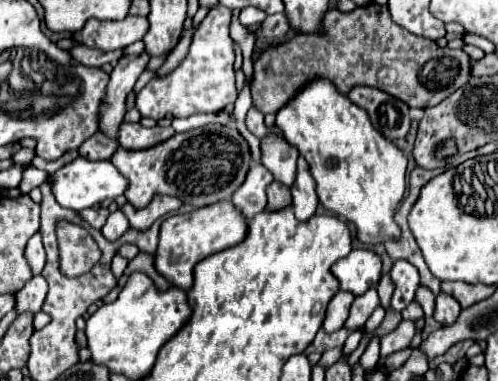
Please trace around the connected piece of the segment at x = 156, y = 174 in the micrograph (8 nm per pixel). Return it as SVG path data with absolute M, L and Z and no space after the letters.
M209 124L175 134L145 150L125 150L123 146L117 146L117 154L113 154L111 162L127 178L129 186L125 190L125 198L135 208L145 208L155 194L173 194L183 202L201 208L231 198L247 176L251 154L247 142L233 126Z

